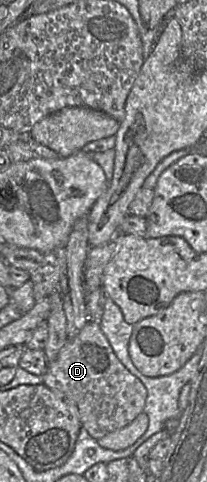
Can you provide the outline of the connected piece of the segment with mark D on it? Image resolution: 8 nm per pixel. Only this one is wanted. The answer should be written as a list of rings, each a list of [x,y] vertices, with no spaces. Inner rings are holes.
[[[89,320],[73,338],[68,338],[57,358],[48,363],[44,384],[73,400],[82,428],[94,439],[129,425],[143,411],[147,389],[118,359],[100,323]]]

